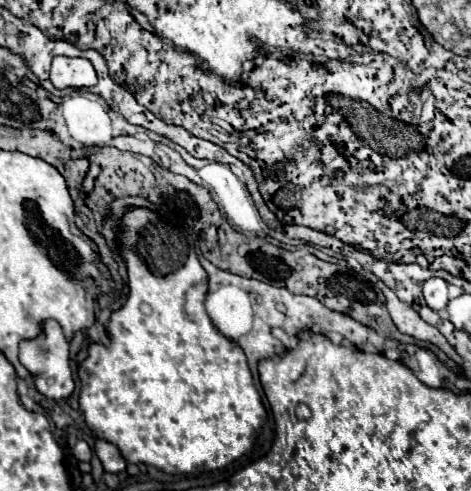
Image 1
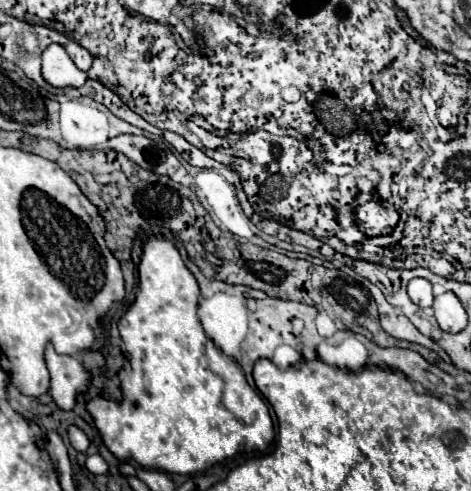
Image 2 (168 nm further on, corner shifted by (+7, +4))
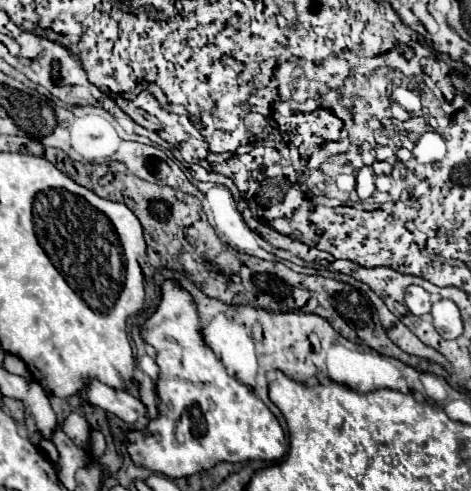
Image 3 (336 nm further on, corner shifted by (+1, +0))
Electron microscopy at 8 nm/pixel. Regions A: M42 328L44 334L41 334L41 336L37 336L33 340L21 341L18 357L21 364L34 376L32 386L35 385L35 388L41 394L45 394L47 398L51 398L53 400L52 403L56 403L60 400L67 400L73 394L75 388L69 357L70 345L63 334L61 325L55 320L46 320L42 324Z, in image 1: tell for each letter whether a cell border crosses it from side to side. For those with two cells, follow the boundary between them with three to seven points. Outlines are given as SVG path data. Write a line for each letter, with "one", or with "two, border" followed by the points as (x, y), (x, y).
A: one

